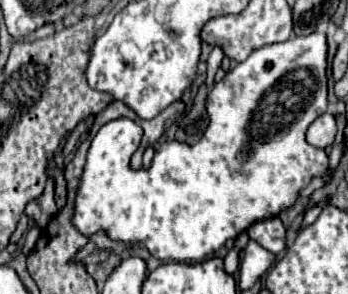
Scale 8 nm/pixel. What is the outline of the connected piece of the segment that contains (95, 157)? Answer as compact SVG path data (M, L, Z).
M313 31L311 35L291 35L287 41L283 43L271 43L271 45L265 45L265 47L259 47L255 49L245 61L237 63L227 75L223 81L215 83L215 87L209 91L207 95L207 113L209 113L209 127L203 135L203 139L195 145L187 145L187 143L179 143L179 141L165 141L161 143L157 149L155 149L155 157L153 157L153 165L149 171L145 169L137 169L133 171L129 167L129 159L131 155L137 151L139 147L139 139L141 139L141 127L131 121L131 119L115 119L115 121L109 121L107 125L103 125L99 129L99 133L95 135L95 139L91 141L89 145L89 151L87 151L87 163L83 167L83 175L79 179L79 187L77 187L77 195L75 195L75 209L73 209L73 227L83 233L83 235L93 235L97 231L107 231L109 237L113 239L119 239L119 241L125 241L125 243L143 243L149 253L161 261L165 259L173 259L173 261L181 261L181 263L201 263L209 257L213 257L219 249L223 249L223 245L229 241L229 239L235 239L237 235L241 235L243 231L247 231L253 223L257 221L263 221L263 219L271 219L271 217L277 217L279 213L291 209L301 193L301 189L305 189L309 185L309 181L315 177L315 175L321 175L329 161L327 161L327 153L323 149L317 149L313 145L309 145L305 141L305 131L307 127L327 111L327 37L325 33L319 33L319 31Z

